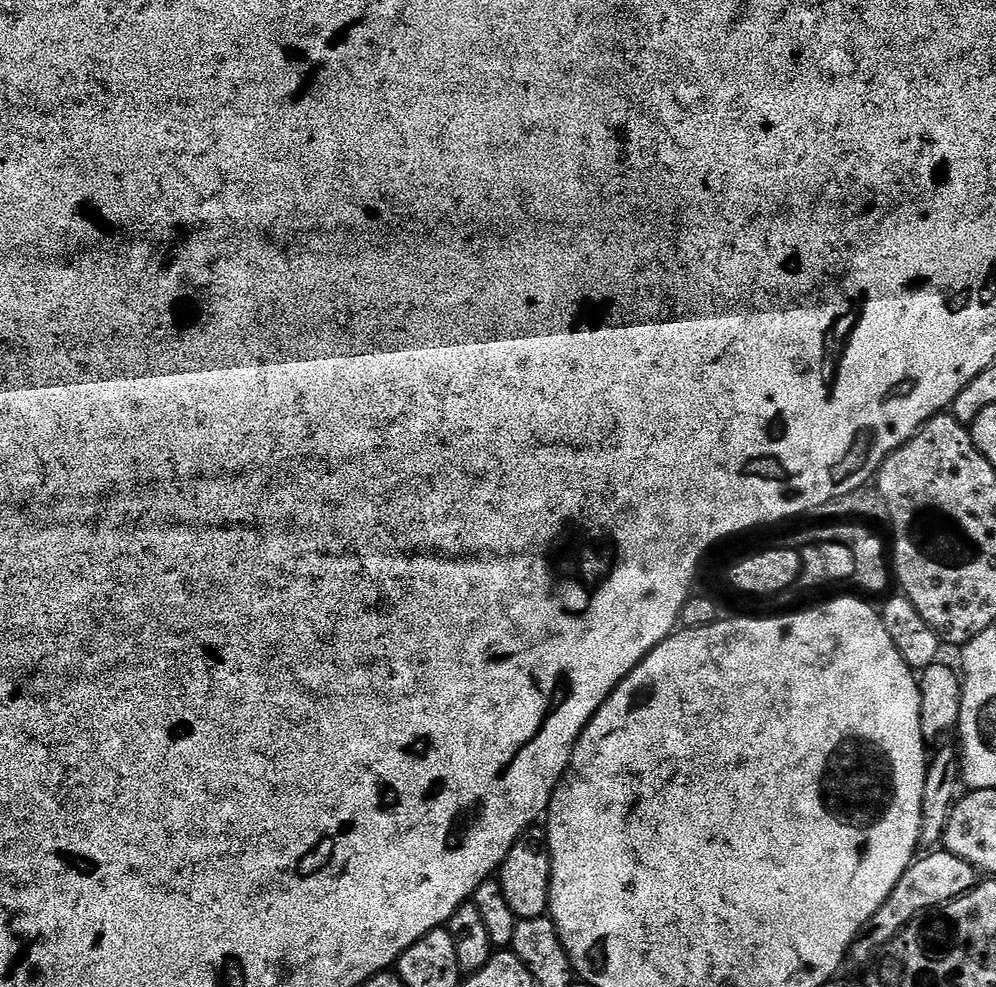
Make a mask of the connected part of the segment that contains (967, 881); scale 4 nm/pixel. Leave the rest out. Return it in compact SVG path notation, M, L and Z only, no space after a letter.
M932 850L922 856L913 859L906 874L902 874L898 886L894 886L890 898L882 902L878 914L870 918L870 922L856 937L850 949L851 963L853 960L856 964L867 965L894 937L900 935L902 929L913 923L917 916L954 898L965 896L971 888L976 887L978 870L970 862L943 850Z

